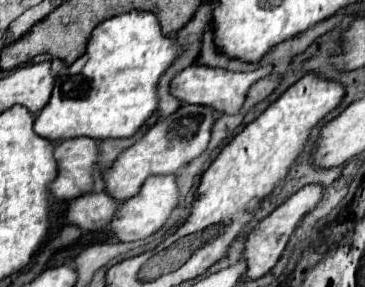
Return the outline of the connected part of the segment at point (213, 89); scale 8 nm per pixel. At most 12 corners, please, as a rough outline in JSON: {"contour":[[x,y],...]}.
{"contour":[[190,65],[172,81],[182,103],[236,115],[272,65],[248,73]]}

